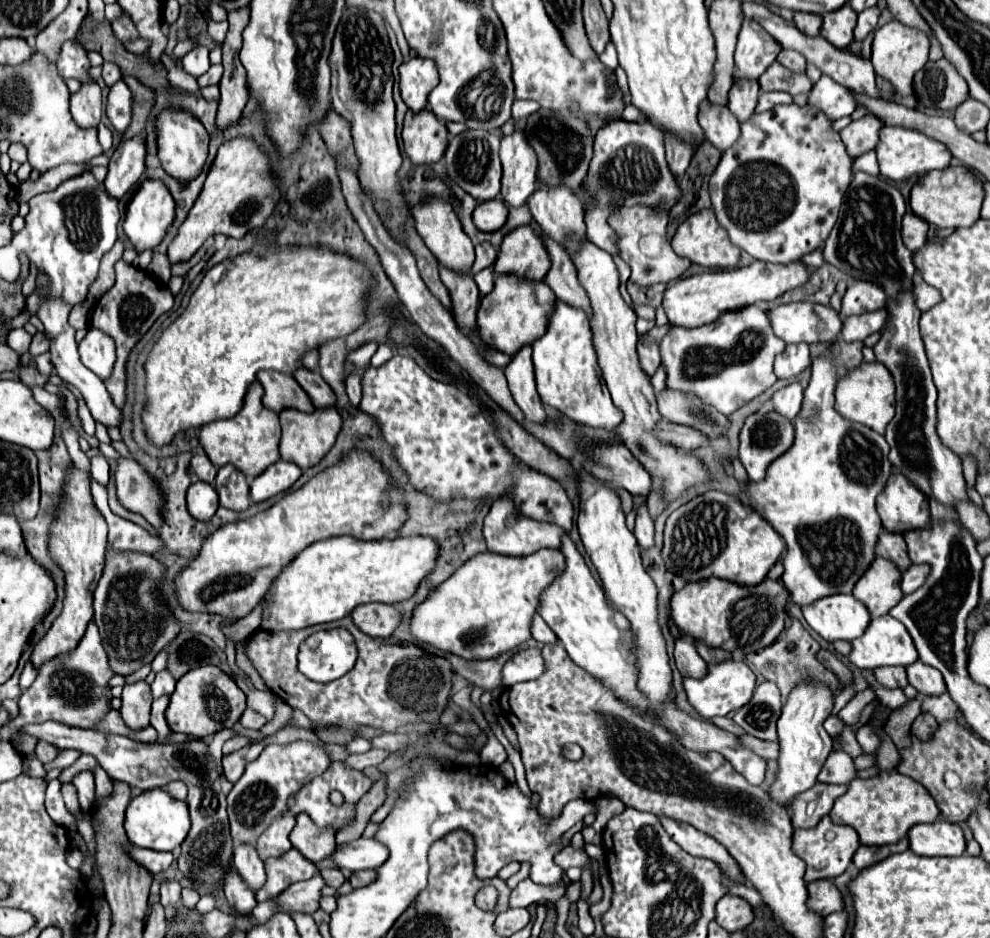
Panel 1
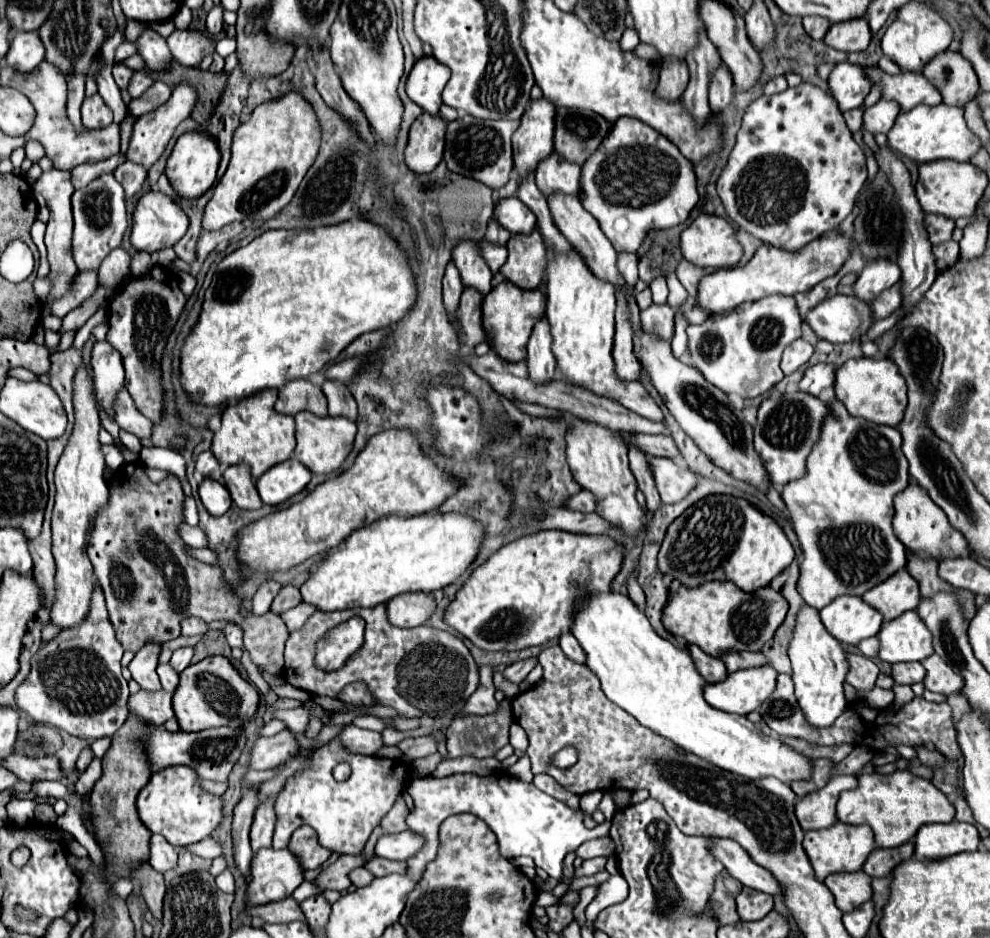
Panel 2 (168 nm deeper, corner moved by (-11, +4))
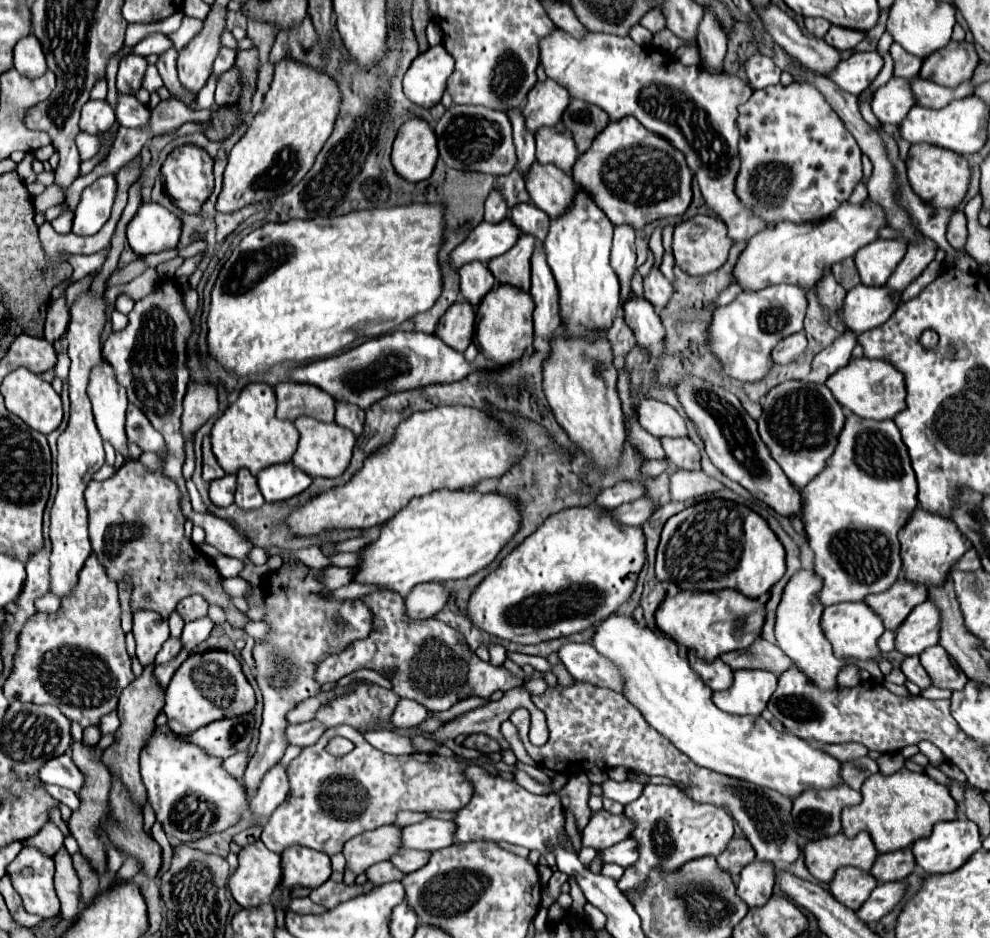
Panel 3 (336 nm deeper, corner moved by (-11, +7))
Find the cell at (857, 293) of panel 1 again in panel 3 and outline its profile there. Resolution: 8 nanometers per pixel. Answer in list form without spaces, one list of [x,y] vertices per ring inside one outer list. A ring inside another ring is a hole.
[[[874,240],[860,248],[854,256],[862,284],[884,286],[898,262],[904,258],[904,244],[900,240]]]

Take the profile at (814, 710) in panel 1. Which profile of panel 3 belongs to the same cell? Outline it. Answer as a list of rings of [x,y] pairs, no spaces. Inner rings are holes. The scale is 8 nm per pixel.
[[[800,570],[798,574],[794,574],[790,578],[790,582],[784,588],[782,602],[776,610],[776,640],[778,640],[778,646],[792,658],[794,666],[798,666],[798,670],[810,682],[814,682],[814,686],[818,686],[824,692],[830,692],[838,686],[838,682],[836,682],[838,672],[848,664],[854,664],[860,669],[867,670],[876,681],[883,682],[884,675],[879,669],[877,660],[861,661],[834,656],[832,646],[830,646],[828,638],[824,636],[822,626],[820,626],[820,616],[822,616],[822,610],[824,610],[824,606],[816,598],[816,592],[820,588],[822,588],[822,580],[812,570]]]

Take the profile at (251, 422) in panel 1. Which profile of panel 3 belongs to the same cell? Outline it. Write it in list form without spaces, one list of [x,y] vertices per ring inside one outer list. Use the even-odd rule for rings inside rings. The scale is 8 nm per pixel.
[[[250,382],[238,396],[238,400],[228,406],[228,410],[216,420],[214,428],[212,428],[212,450],[214,456],[218,458],[218,464],[228,472],[228,474],[236,474],[240,468],[248,468],[254,476],[272,466],[272,464],[280,464],[280,462],[288,462],[296,450],[298,444],[298,430],[290,420],[278,420],[276,418],[276,394],[274,388],[268,386],[266,382]]]

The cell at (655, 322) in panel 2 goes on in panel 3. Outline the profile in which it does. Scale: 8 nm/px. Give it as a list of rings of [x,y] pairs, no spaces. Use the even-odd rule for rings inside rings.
[[[650,270],[644,278],[644,298],[654,306],[656,312],[664,310],[672,298],[672,284],[662,276],[660,270]]]

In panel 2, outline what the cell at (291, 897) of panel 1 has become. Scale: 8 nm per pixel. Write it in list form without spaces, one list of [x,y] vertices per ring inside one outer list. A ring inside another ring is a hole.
[[[358,853],[358,855],[340,855],[336,863],[332,863],[324,873],[318,875],[316,885],[320,885],[322,889],[338,889],[338,891],[346,891],[352,881],[350,881],[350,871],[356,867],[364,867],[368,863],[368,859]]]

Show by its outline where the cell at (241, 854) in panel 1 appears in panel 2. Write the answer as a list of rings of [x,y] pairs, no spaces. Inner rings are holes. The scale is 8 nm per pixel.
[[[268,797],[262,801],[254,813],[252,821],[252,831],[250,831],[250,845],[252,851],[258,851],[260,847],[270,847],[272,845],[272,833],[274,833],[274,823],[276,823],[276,813],[274,813],[274,797]]]

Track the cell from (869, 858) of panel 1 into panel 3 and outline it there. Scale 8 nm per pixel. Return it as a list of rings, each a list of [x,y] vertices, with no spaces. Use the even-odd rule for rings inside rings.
[[[902,848],[896,852],[878,854],[870,874],[880,882],[894,882],[906,878],[914,870],[914,854],[910,848]]]

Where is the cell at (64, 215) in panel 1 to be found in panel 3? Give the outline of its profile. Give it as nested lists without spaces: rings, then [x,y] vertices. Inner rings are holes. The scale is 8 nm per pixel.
[[[102,176],[94,184],[84,188],[82,198],[74,212],[76,216],[74,216],[72,232],[78,236],[96,234],[110,218],[116,190],[118,190],[118,184],[114,176]]]

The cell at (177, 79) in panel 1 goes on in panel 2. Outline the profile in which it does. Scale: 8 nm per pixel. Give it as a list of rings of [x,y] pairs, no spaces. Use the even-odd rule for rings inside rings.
[[[176,29],[166,41],[174,59],[184,67],[198,67],[204,55],[214,53],[212,37],[196,29],[184,29],[184,31]]]

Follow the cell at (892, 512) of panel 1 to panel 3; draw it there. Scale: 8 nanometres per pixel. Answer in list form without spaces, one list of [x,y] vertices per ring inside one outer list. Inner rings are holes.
[[[916,506],[910,514],[906,526],[900,530],[898,540],[902,544],[902,570],[904,576],[912,582],[922,582],[926,586],[938,586],[946,580],[950,568],[958,562],[958,558],[968,550],[964,538],[956,524],[948,518],[930,514],[930,510],[922,510]]]

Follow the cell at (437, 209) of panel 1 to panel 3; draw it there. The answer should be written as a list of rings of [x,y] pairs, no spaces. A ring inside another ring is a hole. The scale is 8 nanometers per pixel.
[[[470,262],[458,270],[460,274],[460,294],[474,306],[482,300],[482,296],[494,286],[494,276],[482,262]]]

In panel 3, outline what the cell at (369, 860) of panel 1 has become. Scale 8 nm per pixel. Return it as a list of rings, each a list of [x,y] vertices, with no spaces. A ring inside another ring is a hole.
[[[426,818],[418,824],[410,824],[402,828],[400,834],[400,848],[402,850],[440,850],[450,846],[452,834],[454,834],[454,824],[446,820],[434,820]]]

